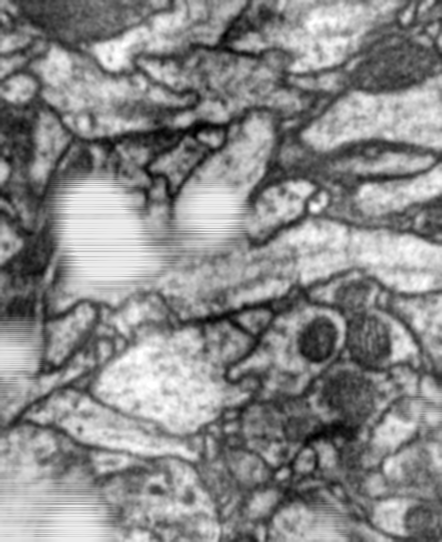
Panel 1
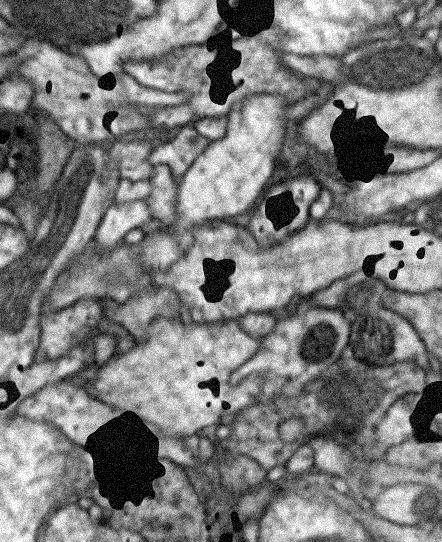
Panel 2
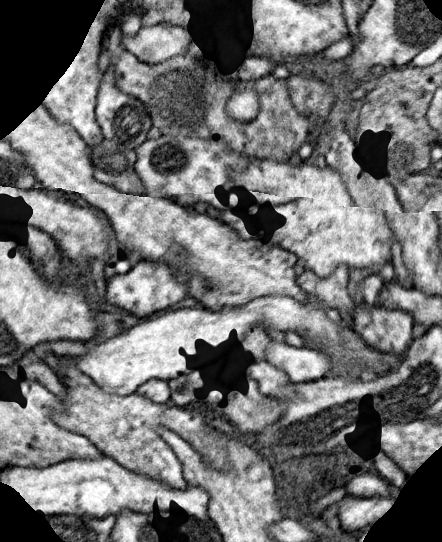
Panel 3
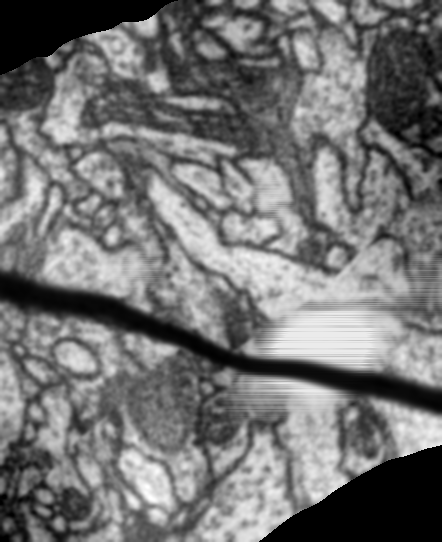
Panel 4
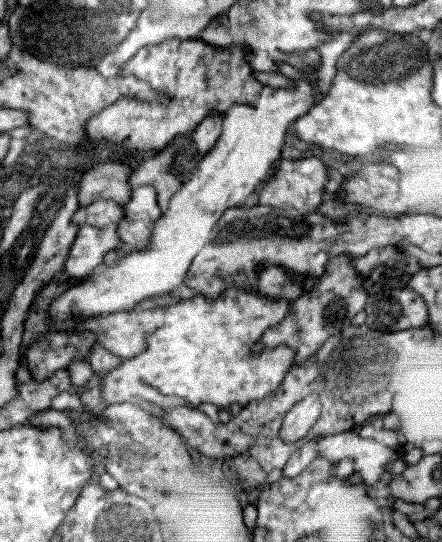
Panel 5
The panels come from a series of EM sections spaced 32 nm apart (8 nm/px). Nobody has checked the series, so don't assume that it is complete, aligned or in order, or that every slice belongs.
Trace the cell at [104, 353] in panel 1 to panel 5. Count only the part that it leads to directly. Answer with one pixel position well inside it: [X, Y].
[81, 374]

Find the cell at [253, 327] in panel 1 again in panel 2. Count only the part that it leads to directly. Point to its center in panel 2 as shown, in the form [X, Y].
[260, 327]

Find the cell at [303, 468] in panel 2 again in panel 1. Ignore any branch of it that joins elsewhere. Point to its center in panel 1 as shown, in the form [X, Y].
[304, 464]

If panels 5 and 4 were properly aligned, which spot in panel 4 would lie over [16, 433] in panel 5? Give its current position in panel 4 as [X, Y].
[14, 151]

